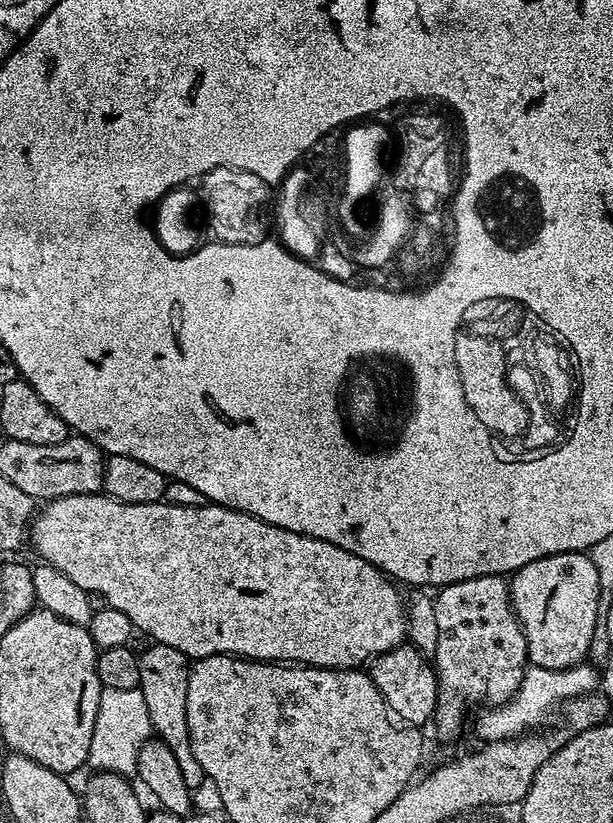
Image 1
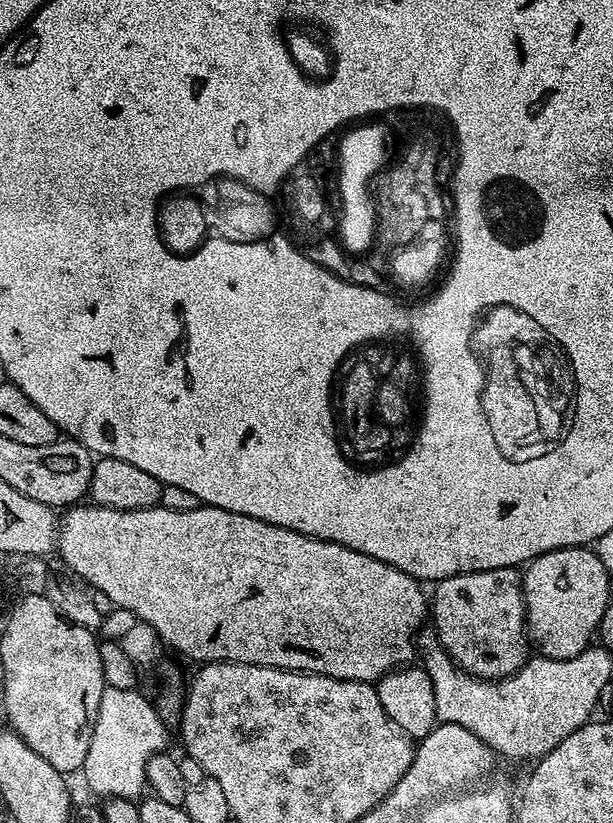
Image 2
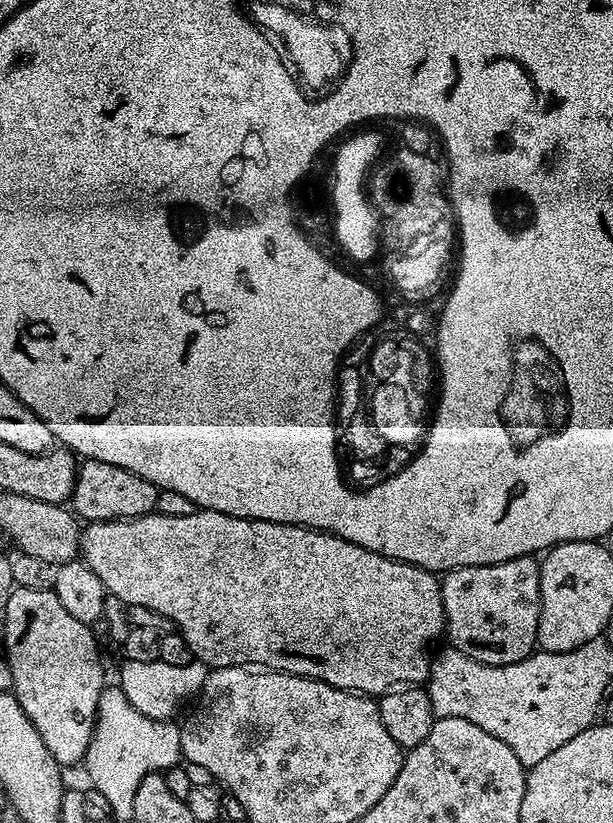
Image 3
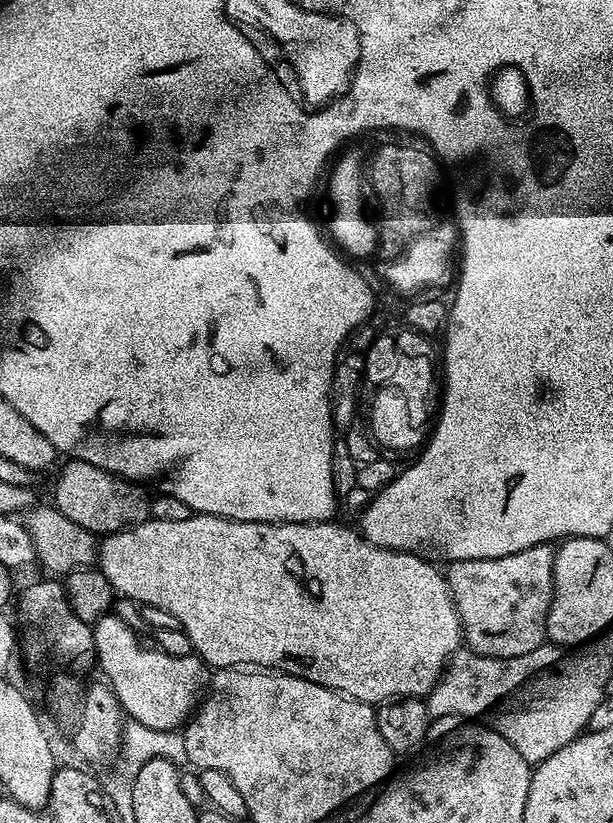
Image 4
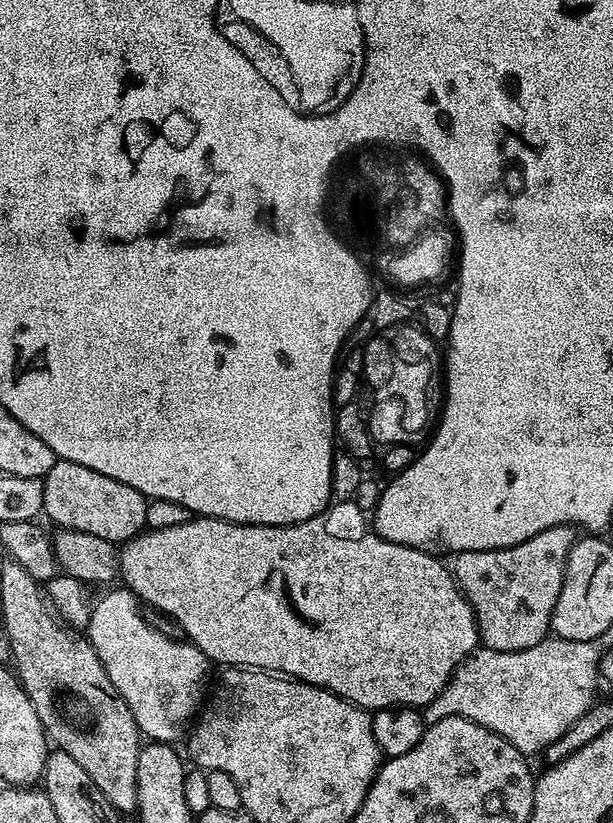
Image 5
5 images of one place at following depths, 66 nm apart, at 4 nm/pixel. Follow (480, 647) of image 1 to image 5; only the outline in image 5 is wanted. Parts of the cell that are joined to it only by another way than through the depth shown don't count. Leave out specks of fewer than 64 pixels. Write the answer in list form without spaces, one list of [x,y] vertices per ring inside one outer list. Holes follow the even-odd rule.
[[[563,524],[550,526],[550,530],[542,530],[534,534],[534,538],[526,538],[526,542],[518,542],[518,546],[455,553],[456,582],[472,603],[483,647],[513,652],[538,646],[538,642],[549,639],[566,562],[577,539],[577,533]]]

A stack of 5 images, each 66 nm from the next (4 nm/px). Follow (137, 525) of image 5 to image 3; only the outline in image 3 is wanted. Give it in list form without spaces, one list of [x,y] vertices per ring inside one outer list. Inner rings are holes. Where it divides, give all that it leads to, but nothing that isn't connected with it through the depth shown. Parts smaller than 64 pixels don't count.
[[[84,460],[76,469],[76,485],[72,491],[70,508],[81,521],[133,520],[139,516],[151,516],[156,512],[156,503],[161,489],[122,470],[122,466],[110,466],[110,462]]]

